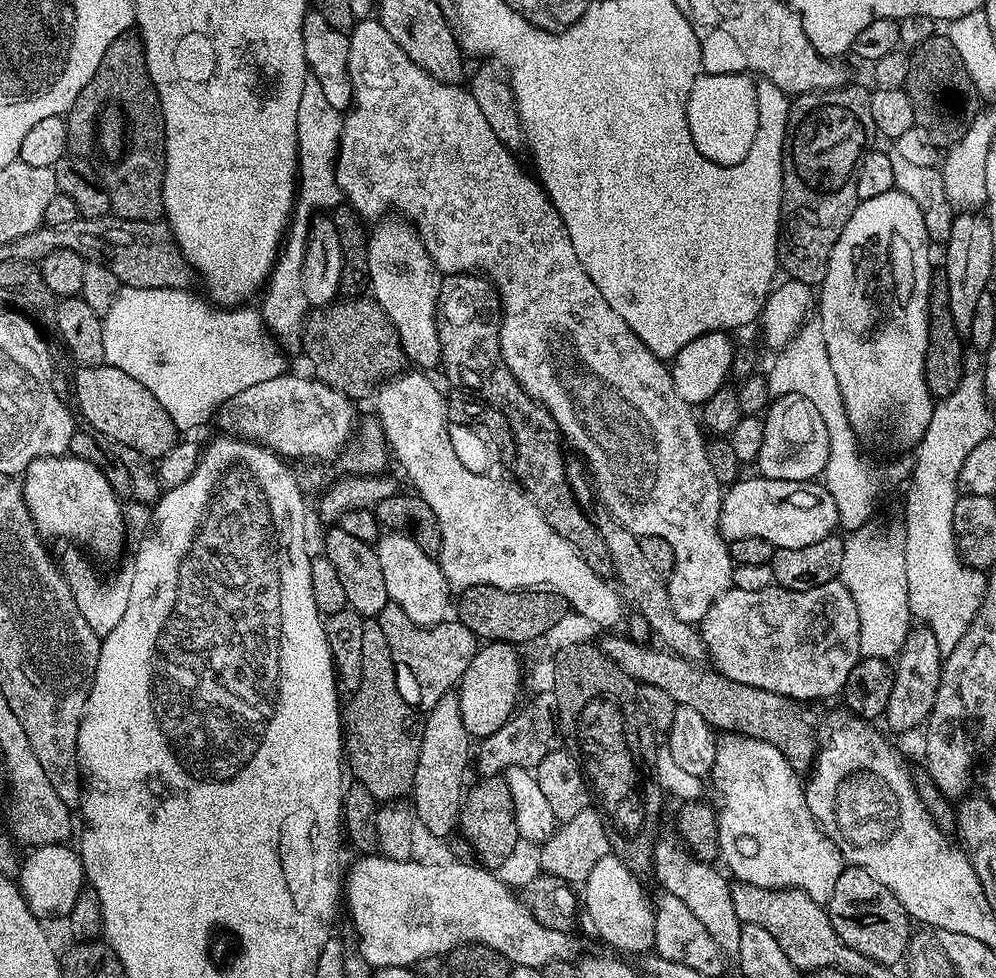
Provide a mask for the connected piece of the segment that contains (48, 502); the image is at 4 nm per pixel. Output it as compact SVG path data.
M71 454L43 456L30 462L28 469L22 473L22 487L24 501L41 536L92 540L92 548L98 555L119 554L124 542L122 500L98 465Z

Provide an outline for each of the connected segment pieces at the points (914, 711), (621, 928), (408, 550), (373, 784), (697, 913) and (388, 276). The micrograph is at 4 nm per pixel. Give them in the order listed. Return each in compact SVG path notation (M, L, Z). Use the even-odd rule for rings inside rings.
M927 630L909 631L906 642L902 646L900 655L894 660L894 675L888 704L884 708L883 719L896 734L912 729L919 729L927 721L932 712L936 691L940 685L940 669L942 667L942 653L938 642Z
M611 854L602 858L594 870L590 870L588 879L582 885L582 908L588 911L596 932L612 948L620 952L653 951L654 942L654 914L653 901L648 900L644 893L641 877L635 876L616 856Z
M385 531L374 547L378 562L382 562L382 578L386 578L389 601L402 606L402 610L406 610L406 618L410 618L410 622L421 624L423 628L443 624L450 612L450 589L439 563L433 557L427 556L418 546L418 542L400 532Z
M374 622L365 623L362 630L362 686L351 693L349 702L342 712L342 731L346 764L359 783L370 790L377 802L396 802L407 797L412 791L412 779L418 766L418 754L422 746L422 720L417 709L411 708L398 694L398 682L390 646L386 646L386 634Z
M675 835L657 839L652 850L652 872L661 884L664 892L674 894L674 898L682 898L686 902L686 910L706 926L706 934L714 938L721 957L728 962L738 961L738 938L740 937L740 919L734 914L734 902L729 881L724 881L723 871L715 872L711 863L699 860L689 852Z
M384 218L368 238L370 258L370 296L386 312L397 331L404 355L417 369L429 370L441 363L440 339L436 329L436 317L440 302L438 269L426 250L424 240L407 219Z

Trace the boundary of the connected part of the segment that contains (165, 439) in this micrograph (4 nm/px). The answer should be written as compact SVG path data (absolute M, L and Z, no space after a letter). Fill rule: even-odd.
M106 363L85 368L77 367L75 371L77 404L75 407L78 412L78 407L80 407L80 412L84 415L85 422L88 423L85 425L91 431L99 434L105 441L122 442L134 447L152 462L158 462L163 456L170 454L170 450L178 442L176 427L170 414L166 414L162 402L158 402L158 398L154 398L154 394L150 394L150 390L146 390L146 386L142 386L142 382L130 378L130 374L126 374L126 370L118 370Z

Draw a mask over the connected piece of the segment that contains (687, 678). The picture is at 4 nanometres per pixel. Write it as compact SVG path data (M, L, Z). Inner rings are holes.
M604 634L598 640L600 651L637 684L658 686L658 690L666 690L670 698L678 706L690 706L690 710L698 710L707 724L713 729L723 730L728 734L752 736L755 740L767 740L774 745L790 762L790 766L798 774L811 769L818 751L818 736L812 733L812 724L804 717L799 703L779 696L770 690L758 690L754 686L746 686L742 682L734 682L721 672L697 666L693 661L675 656L673 652L661 650L659 647L646 648L627 635Z

